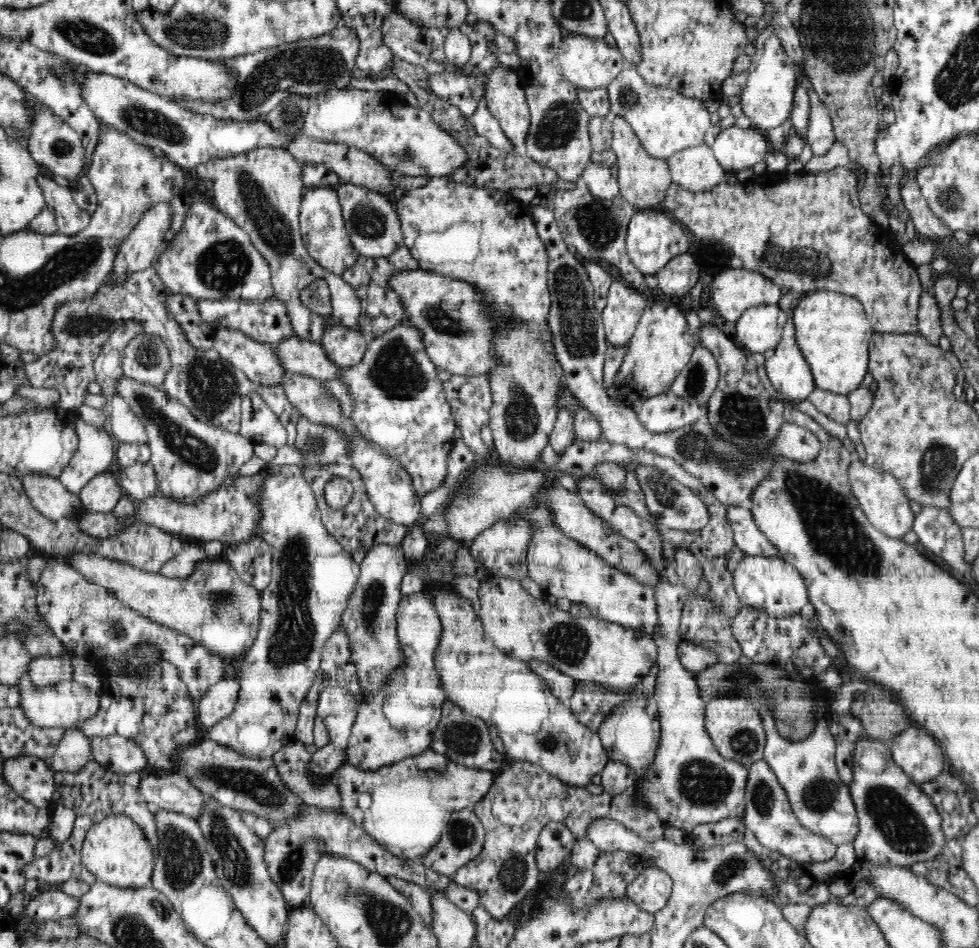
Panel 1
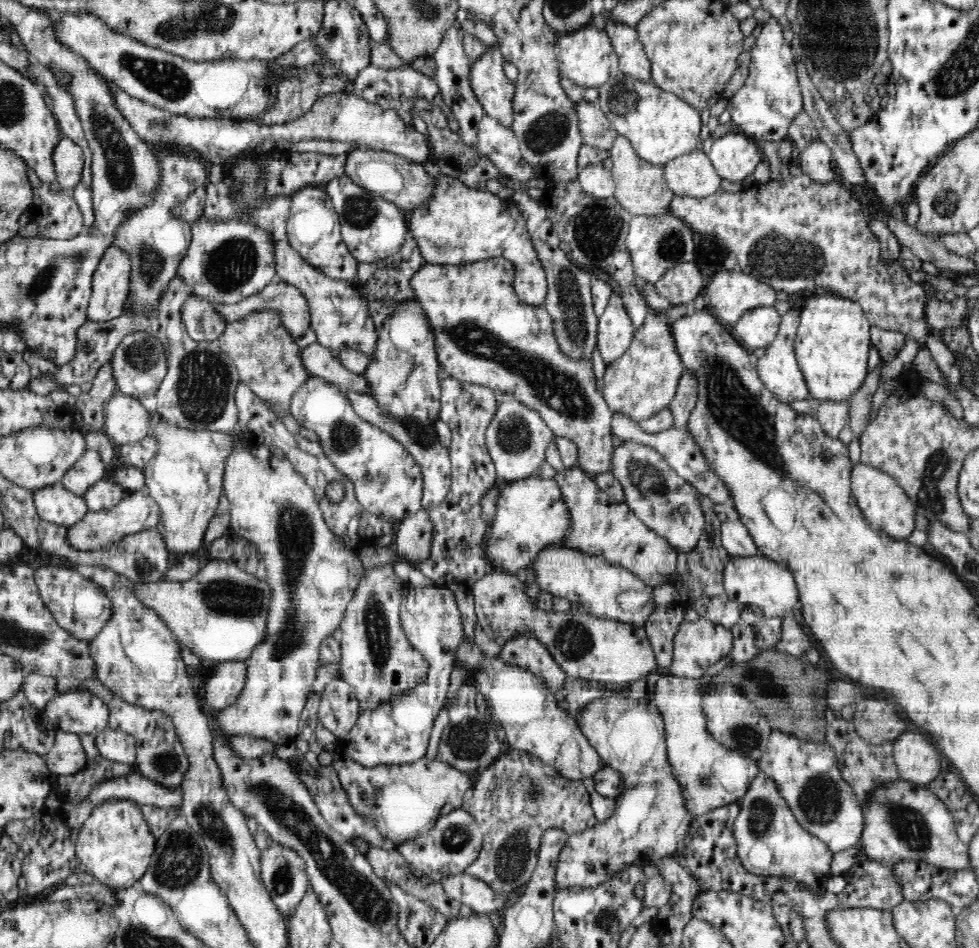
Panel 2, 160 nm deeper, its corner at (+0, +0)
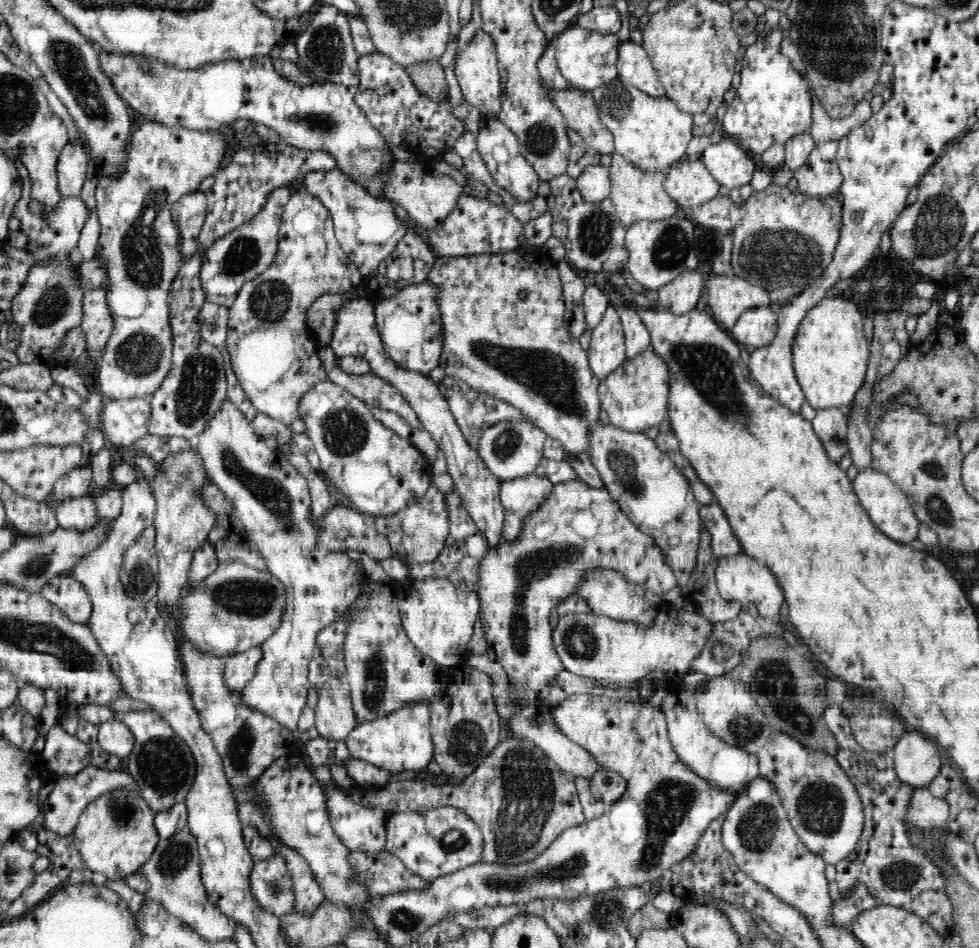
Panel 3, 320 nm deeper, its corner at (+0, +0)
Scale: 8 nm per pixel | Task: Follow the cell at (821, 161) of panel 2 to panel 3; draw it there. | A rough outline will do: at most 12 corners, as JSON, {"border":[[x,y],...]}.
{"border":[[838,140],[818,143],[791,174],[812,198],[843,184]]}

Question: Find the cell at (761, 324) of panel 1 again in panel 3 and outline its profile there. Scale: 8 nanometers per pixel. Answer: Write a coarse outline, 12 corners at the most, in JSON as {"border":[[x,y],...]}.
{"border":[[770,307],[745,310],[731,331],[741,346],[772,342],[778,326]]}

